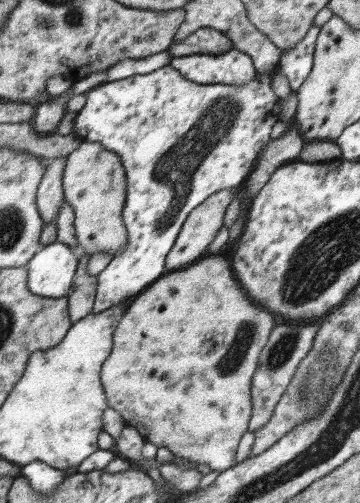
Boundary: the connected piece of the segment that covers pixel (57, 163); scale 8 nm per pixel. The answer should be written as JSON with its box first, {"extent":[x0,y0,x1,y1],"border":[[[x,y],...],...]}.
{"extent":[36,156,65,225],"border":[[[65,156],[54,157],[47,163],[44,176],[41,178],[36,204],[41,219],[43,220],[43,225],[55,221],[55,216],[57,216],[61,204],[65,202],[62,185],[65,166]]]}

